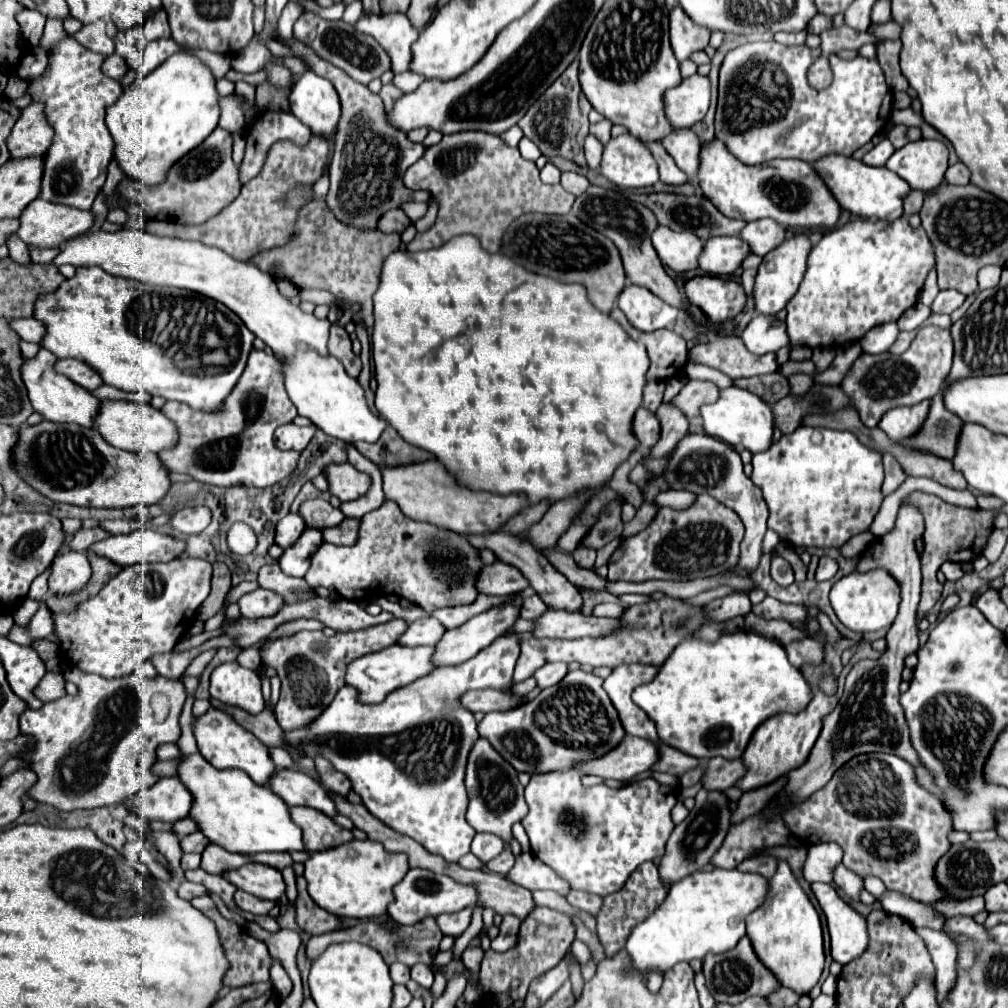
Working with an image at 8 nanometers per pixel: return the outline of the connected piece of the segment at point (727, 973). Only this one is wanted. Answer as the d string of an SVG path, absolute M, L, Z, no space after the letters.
M743 936L739 944L723 954L713 954L703 960L703 974L707 978L707 988L713 992L713 998L717 1002L727 1004L741 1004L749 996L769 996L777 988L781 988L781 982L775 978L775 974L763 966L763 962L757 958L751 940Z

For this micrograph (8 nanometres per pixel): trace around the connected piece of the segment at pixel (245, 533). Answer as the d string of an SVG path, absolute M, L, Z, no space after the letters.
M235 522L227 530L227 548L231 554L237 556L247 556L257 548L257 536L253 528L245 522Z

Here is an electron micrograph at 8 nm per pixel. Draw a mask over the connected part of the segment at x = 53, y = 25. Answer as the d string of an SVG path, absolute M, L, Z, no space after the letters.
M47 20L45 32L43 32L43 36L41 36L39 46L41 46L45 52L51 52L53 46L57 44L57 40L61 40L63 36L65 36L65 38L69 36L69 34L65 32L65 28L63 28L63 22L61 22L61 20Z

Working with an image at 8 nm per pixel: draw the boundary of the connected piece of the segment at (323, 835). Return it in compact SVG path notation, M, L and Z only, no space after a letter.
M291 808L293 820L305 830L305 848L311 852L329 850L353 840L353 832L337 826L329 816L313 808Z

